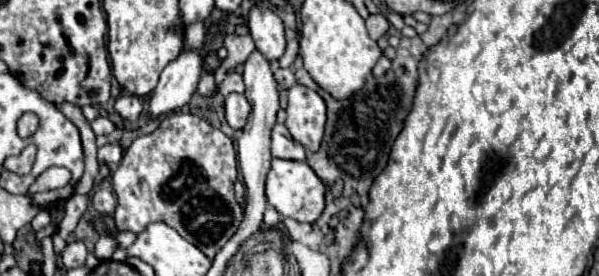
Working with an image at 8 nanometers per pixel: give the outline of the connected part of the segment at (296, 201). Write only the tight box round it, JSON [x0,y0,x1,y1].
[265,159,325,223]

